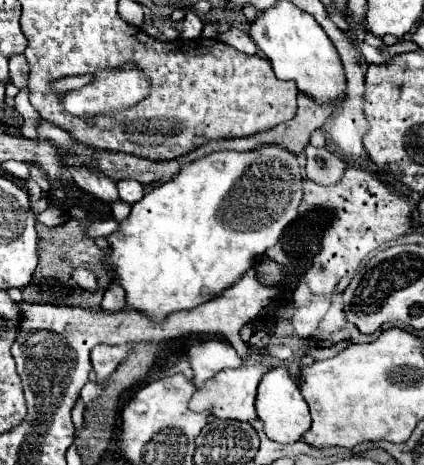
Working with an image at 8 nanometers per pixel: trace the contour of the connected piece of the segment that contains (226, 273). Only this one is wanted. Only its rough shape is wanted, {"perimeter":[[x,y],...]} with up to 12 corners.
{"perimeter":[[210,153],[106,237],[154,323],[232,287],[298,215],[296,155]]}

